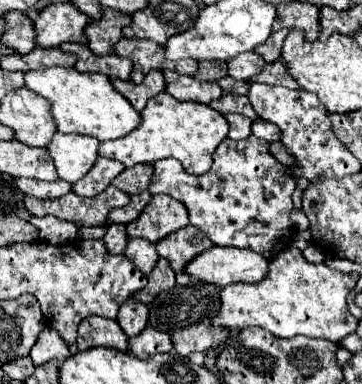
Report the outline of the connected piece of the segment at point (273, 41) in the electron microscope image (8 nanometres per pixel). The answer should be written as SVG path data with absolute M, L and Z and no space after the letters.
M278 29L278 31L274 31L268 39L266 39L266 43L262 43L258 49L254 49L256 53L260 53L262 57L264 57L264 61L266 63L274 63L274 61L278 61L280 59L280 55L282 55L282 41L286 39L286 29Z

